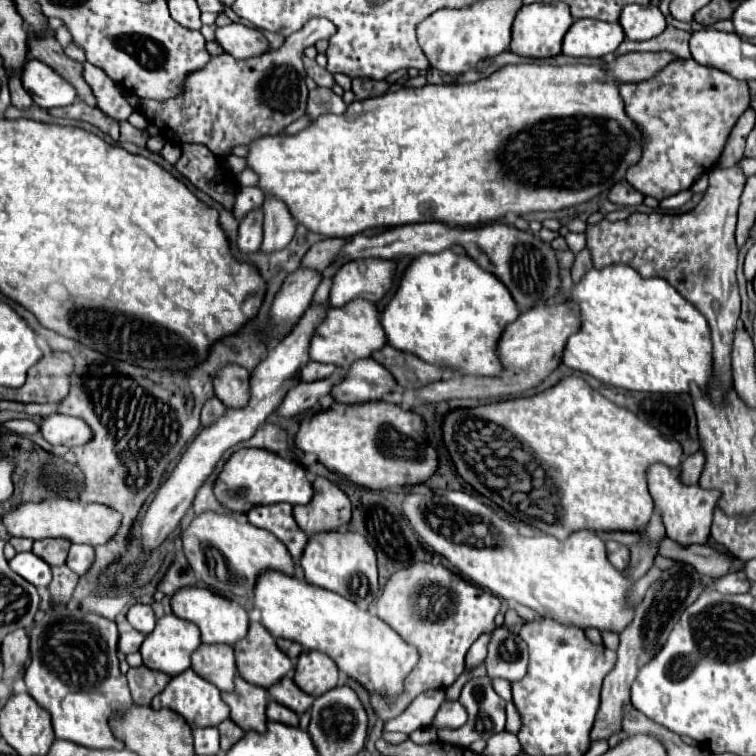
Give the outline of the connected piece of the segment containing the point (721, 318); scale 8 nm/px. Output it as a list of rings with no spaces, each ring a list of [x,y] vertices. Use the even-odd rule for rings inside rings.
[[[739,165],[729,169],[709,171],[709,187],[701,203],[683,215],[661,215],[661,213],[633,213],[625,221],[599,221],[597,225],[587,225],[587,249],[593,255],[595,267],[605,267],[607,263],[627,263],[643,277],[661,277],[669,281],[689,303],[693,303],[703,317],[707,317],[713,341],[713,359],[715,367],[723,371],[725,379],[731,379],[731,331],[739,319],[739,291],[735,281],[737,269],[737,243],[735,243],[735,225],[739,197],[743,193],[747,177],[739,171]]]

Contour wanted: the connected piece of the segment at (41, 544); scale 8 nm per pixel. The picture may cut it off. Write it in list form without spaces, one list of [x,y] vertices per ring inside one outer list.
[[[39,539],[33,543],[33,553],[47,561],[51,567],[63,565],[71,543],[67,539]]]

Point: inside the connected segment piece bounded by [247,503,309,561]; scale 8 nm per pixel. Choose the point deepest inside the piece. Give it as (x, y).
(277, 519)

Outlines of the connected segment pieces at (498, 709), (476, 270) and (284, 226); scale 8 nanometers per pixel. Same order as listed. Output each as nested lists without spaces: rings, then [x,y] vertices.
[[[489,677],[471,679],[465,683],[459,703],[469,713],[469,719],[459,727],[459,741],[455,745],[471,745],[477,739],[489,739],[505,729],[505,701],[493,691]]]
[[[445,249],[435,255],[423,253],[407,265],[397,293],[381,313],[381,323],[387,335],[387,343],[399,351],[409,351],[439,367],[449,365],[461,375],[495,377],[501,373],[501,365],[495,357],[495,345],[505,325],[515,321],[517,317],[519,311],[515,301],[511,299],[511,293],[493,273],[483,271],[469,255],[457,255],[451,249]]]
[[[265,199],[265,225],[263,225],[263,243],[261,253],[275,253],[285,249],[295,235],[295,221],[287,215],[287,207],[283,203],[275,203],[275,199]]]

